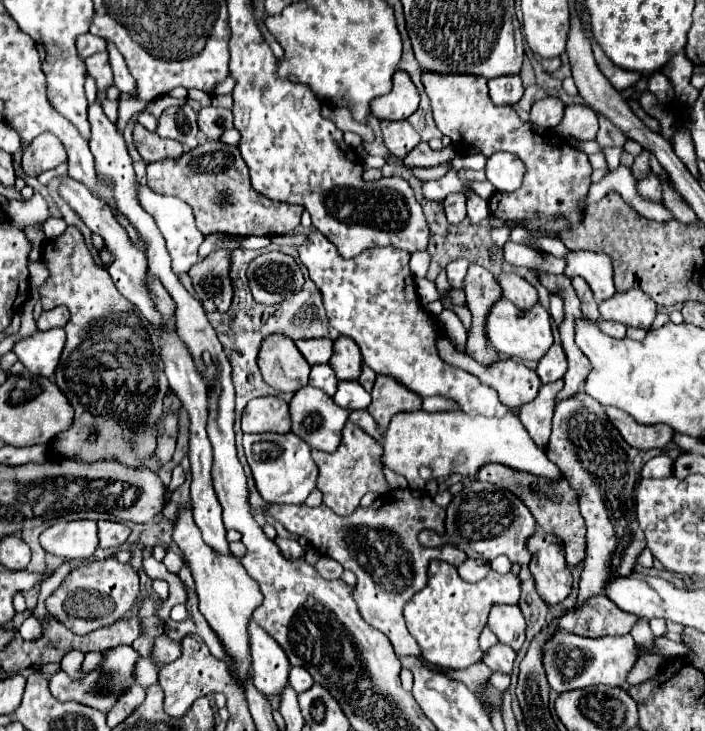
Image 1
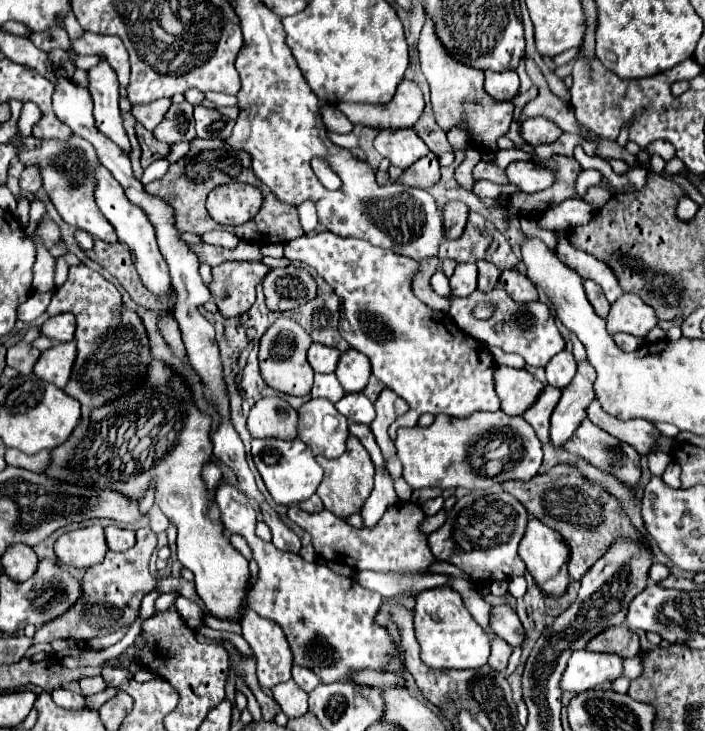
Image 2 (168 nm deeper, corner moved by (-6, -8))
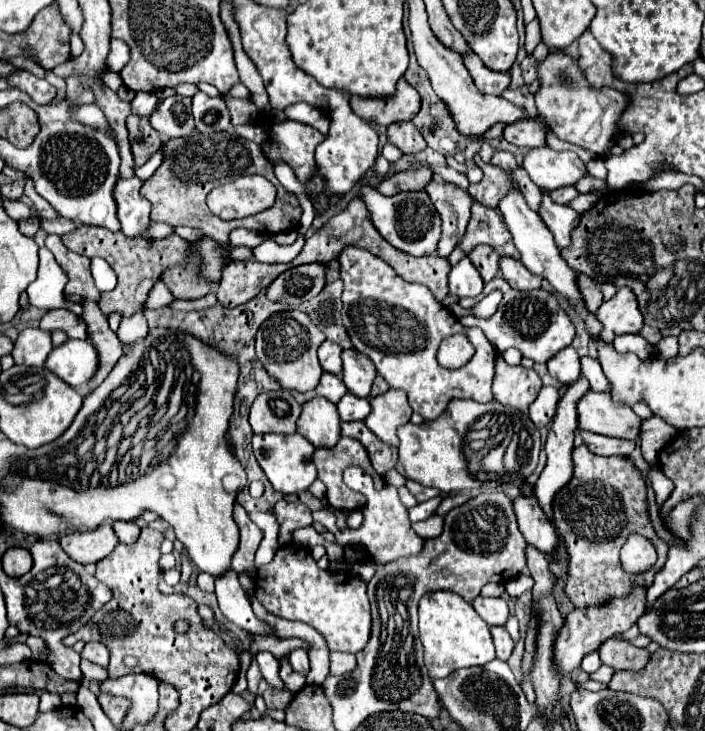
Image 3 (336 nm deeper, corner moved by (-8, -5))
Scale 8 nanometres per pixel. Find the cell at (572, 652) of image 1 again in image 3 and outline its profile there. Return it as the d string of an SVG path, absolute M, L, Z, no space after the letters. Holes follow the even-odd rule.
M596 651L588 653L588 655L582 659L582 671L586 671L586 673L594 673L600 665L602 665L602 661L600 661L600 657L598 657Z

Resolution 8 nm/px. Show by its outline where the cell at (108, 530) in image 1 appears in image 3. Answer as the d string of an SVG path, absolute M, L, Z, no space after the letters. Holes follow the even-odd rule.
M114 521L112 527L114 527L114 533L116 533L118 541L126 543L126 545L136 543L136 539L140 535L140 527L134 521Z

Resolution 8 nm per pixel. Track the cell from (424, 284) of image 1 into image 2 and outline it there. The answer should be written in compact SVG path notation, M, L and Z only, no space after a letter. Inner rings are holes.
M500 284L496 286L496 290L490 290L488 294L476 290L466 298L452 298L450 300L450 316L454 318L456 326L464 334L468 334L468 336L472 336L472 338L476 338L476 340L480 340L480 342L484 342L488 346L496 346L496 348L502 348L504 352L520 354L524 360L532 358L534 350L536 350L538 366L546 366L552 360L552 356L562 352L564 346L566 346L566 342L564 342L564 338L562 338L562 334L560 334L560 330L556 326L556 320L550 314L550 308L546 304L542 304L542 302L518 304L506 294L506 290ZM486 300L496 304L496 312L494 312L494 316L490 320L476 320L472 316L472 308L478 302L486 302Z

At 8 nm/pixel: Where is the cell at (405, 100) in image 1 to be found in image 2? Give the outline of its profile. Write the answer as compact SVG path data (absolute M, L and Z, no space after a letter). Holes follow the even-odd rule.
M402 80L394 98L388 104L348 104L340 102L338 108L348 116L352 124L370 128L412 128L422 114L424 100L420 88Z

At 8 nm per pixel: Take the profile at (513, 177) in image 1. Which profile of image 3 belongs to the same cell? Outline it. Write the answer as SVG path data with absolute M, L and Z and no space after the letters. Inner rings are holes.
M550 147L528 151L522 167L530 175L530 179L544 191L552 191L564 185L576 185L576 181L586 173L586 167L576 153L558 153Z

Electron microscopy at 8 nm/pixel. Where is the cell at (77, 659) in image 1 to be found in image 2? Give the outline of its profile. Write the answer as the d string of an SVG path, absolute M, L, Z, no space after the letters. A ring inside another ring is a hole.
M94 676L94 678L82 678L80 680L80 688L82 688L82 694L96 694L96 692L102 692L106 690L106 682L102 680L102 676Z

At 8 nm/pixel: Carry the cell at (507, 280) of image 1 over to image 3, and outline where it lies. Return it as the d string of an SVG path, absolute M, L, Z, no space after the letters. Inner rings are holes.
M502 257L500 259L500 273L510 283L510 287L520 289L520 291L538 289L540 283L542 283L542 279L538 275L530 273L520 261L516 261L512 257Z

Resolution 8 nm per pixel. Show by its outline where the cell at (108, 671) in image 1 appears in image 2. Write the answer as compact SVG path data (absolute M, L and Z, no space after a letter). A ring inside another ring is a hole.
M58 688L52 692L52 700L56 702L56 706L60 708L84 708L86 706L86 700L82 694L76 694L76 692L70 692L66 688Z

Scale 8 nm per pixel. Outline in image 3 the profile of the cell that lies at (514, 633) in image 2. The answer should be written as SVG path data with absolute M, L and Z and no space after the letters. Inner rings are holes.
M476 597L472 601L472 607L478 611L478 615L490 625L490 627L496 627L496 625L506 625L508 617L510 617L510 609L508 609L508 603L498 597L498 599L492 599L492 597Z

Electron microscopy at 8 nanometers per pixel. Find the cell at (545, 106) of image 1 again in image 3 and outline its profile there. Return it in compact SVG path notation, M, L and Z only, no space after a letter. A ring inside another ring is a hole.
M528 117L528 119L518 119L510 123L504 129L504 139L508 143L514 143L518 147L546 147L546 135L548 135L548 123L546 119L538 117Z

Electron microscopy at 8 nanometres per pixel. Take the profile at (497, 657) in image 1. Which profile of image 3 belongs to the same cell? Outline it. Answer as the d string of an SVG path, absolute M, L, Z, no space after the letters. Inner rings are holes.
M492 627L490 631L492 631L494 645L496 645L496 659L506 661L512 655L512 649L514 649L514 643L512 643L508 631L504 627Z

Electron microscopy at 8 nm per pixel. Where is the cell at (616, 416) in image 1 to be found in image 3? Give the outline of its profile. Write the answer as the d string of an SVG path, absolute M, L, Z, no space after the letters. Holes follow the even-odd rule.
M590 391L578 403L580 429L598 435L636 441L640 437L640 425L642 419L630 407L622 407L622 403L614 403L608 391L604 393Z

